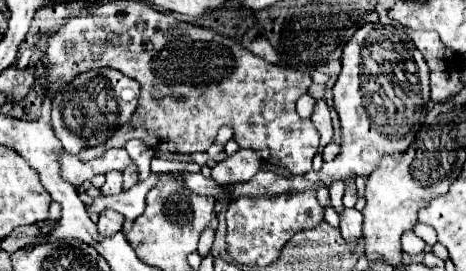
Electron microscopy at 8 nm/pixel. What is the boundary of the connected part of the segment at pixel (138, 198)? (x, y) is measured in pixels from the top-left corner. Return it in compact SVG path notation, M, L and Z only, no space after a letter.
M151 174L145 182L137 182L131 190L115 194L115 196L97 196L93 198L93 204L87 206L89 216L101 214L103 210L115 210L121 212L127 220L135 220L145 210L145 194L157 184L159 174Z

